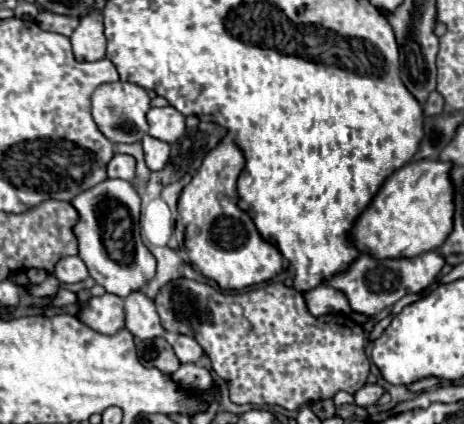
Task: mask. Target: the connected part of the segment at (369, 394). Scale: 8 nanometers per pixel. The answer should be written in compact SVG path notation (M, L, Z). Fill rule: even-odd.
M364 385L354 395L354 399L356 399L356 405L360 407L374 407L382 395L384 395L384 389L380 385Z

